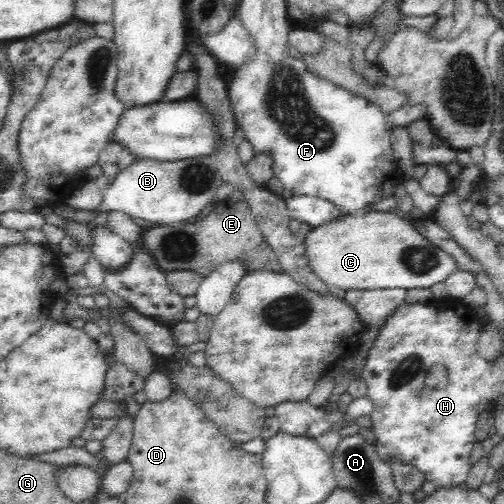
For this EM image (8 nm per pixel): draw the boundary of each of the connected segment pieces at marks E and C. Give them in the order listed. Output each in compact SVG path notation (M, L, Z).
M229 198L219 202L212 212L191 222L172 223L146 229L140 242L153 255L158 267L164 272L170 270L190 270L206 277L226 262L240 262L244 271L270 271L282 273L283 267L275 250L268 244L258 227L254 213L245 202L232 202Z
M370 211L359 214L352 214L350 216L346 215L343 218L333 220L322 226L312 227L312 230L304 236L304 240L301 240L302 245L306 250L306 259L308 262L308 269L316 275L322 282L325 282L331 288L339 288L348 292L348 290L378 290L378 289L388 289L388 288L428 288L431 287L436 282L443 282L443 280L450 276L456 269L456 263L452 261L450 255L446 254L444 250L440 250L435 244L430 243L417 229L416 226L412 224L411 216L402 214L400 212L379 212Z

